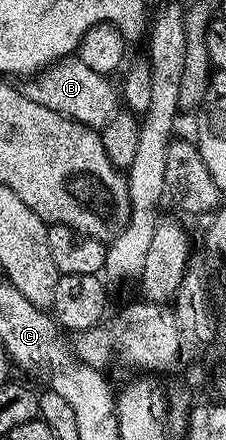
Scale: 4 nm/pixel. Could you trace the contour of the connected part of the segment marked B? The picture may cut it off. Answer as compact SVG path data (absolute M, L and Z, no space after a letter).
M79 56L64 57L56 61L47 69L27 78L23 82L22 92L34 103L42 103L50 111L68 117L83 125L88 125L97 131L104 128L118 112L118 93L107 76L98 71L90 71L86 63L82 63Z

